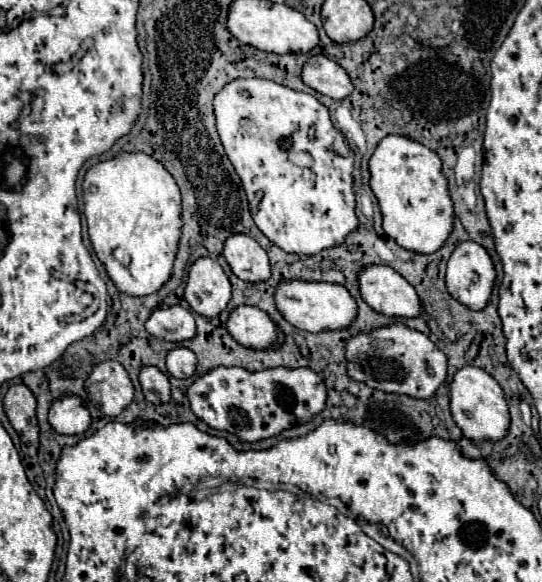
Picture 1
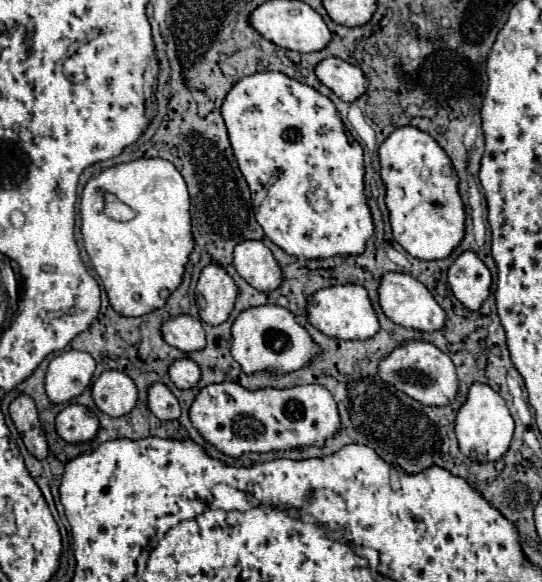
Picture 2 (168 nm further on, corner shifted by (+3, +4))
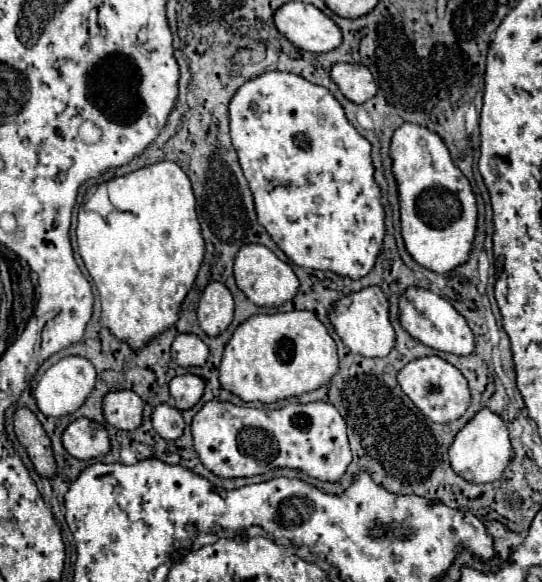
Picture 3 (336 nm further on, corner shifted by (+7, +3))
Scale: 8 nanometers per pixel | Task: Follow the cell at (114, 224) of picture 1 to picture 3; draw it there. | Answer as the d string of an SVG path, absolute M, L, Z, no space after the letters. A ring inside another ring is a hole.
M172 161L110 179L106 185L114 211L100 217L98 213L84 211L84 203L80 206L76 228L78 253L98 289L104 327L132 349L140 349L146 339L158 337L178 321L180 305L202 265L204 237L196 215L196 197L188 175ZM116 213L134 213L138 217L130 221L130 233L136 233L134 245L104 245L108 243L104 239L108 223L114 223Z

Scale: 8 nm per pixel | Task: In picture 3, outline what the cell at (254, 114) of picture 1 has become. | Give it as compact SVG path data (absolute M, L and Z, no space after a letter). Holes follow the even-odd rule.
M270 71L270 73L262 73L250 81L246 81L238 93L232 97L230 101L230 135L232 135L232 145L238 153L242 171L246 181L250 183L254 201L256 201L256 213L258 213L258 221L260 225L264 225L264 229L270 233L270 237L274 239L274 243L286 253L288 259L292 259L296 265L300 267L310 267L310 269L320 269L320 271L332 271L336 275L344 275L344 277L352 277L352 279L360 279L366 277L370 273L370 269L374 267L378 255L382 253L382 239L386 235L386 225L384 225L384 207L382 207L382 191L378 187L378 183L374 181L374 163L372 163L372 145L366 137L362 137L356 127L346 119L344 107L340 105L340 101L336 101L336 97L320 85L314 85L310 81L306 81L300 75L294 73L282 73L282 71ZM256 103L258 109L252 111L250 105Z

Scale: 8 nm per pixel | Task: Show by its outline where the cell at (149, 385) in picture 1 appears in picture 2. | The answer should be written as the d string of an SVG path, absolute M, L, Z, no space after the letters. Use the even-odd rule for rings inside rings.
M152 384L152 388L148 388L148 408L160 420L174 420L180 416L178 400L166 384Z

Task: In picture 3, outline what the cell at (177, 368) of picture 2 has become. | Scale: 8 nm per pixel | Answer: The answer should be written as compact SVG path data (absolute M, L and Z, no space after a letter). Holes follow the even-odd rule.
M182 375L170 381L170 395L176 401L176 409L192 409L204 395L204 381L196 375Z

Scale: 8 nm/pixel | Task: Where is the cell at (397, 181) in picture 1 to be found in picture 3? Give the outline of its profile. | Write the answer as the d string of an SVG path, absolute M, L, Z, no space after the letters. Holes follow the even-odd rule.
M404 123L394 131L390 155L394 159L392 167L400 193L402 237L408 253L416 263L434 273L448 273L460 267L470 259L478 229L478 207L470 181L454 165L442 137L416 123Z

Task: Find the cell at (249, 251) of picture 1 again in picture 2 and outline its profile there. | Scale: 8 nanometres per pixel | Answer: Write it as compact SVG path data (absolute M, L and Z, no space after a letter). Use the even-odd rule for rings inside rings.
M244 240L236 244L232 264L236 272L256 290L274 290L282 282L280 266L276 264L270 248L258 240Z

